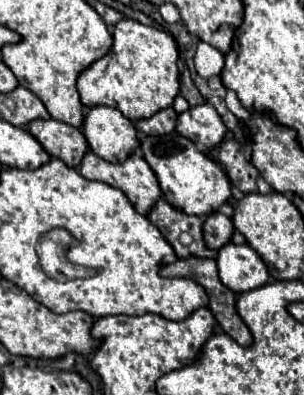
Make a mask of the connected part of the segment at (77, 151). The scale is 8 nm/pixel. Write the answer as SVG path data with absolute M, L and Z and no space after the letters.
M36 119L28 123L28 131L50 157L62 159L72 169L78 169L78 163L88 151L82 131L62 121Z

